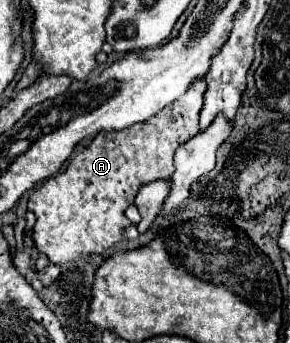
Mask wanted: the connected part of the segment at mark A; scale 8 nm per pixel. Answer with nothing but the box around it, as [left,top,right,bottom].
[28,79,206,263]

